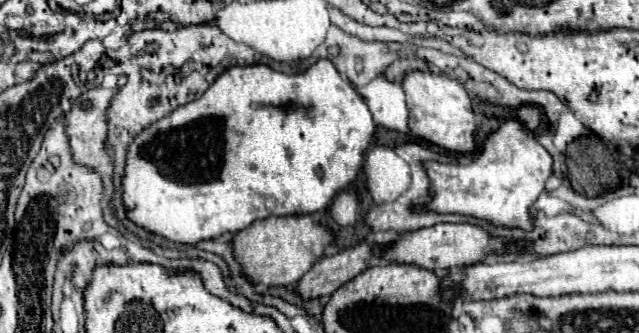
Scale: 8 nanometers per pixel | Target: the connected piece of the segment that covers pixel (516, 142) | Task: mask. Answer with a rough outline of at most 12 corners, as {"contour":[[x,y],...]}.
{"contour":[[516,119],[468,165],[424,161],[434,213],[532,229],[552,157]]}

